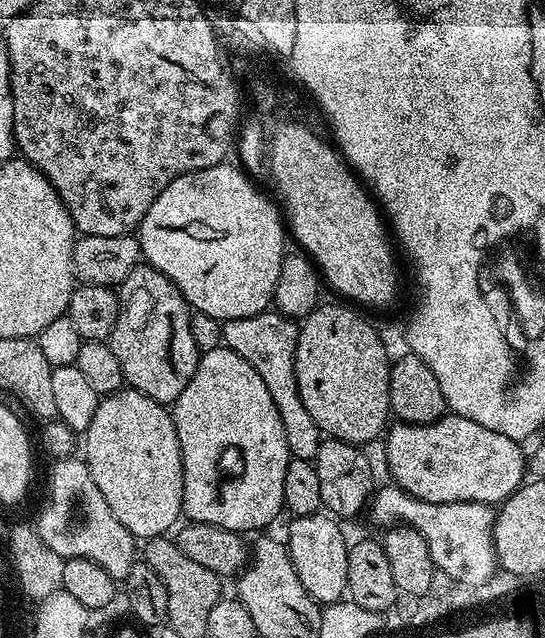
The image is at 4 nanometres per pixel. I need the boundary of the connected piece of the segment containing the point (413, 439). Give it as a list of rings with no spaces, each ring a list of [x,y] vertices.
[[[446,413],[441,416],[441,418],[436,419],[433,423],[402,423],[398,422],[397,427],[390,426],[388,428],[387,434],[384,436],[385,439],[385,463],[389,466],[389,471],[393,474],[392,482],[398,487],[402,487],[407,493],[411,493],[411,497],[416,499],[422,499],[428,503],[488,503],[490,505],[500,505],[505,502],[505,500],[511,498],[511,496],[517,492],[517,488],[521,486],[522,483],[526,482],[527,479],[527,455],[523,450],[521,452],[522,444],[518,440],[512,439],[511,437],[503,437],[503,433],[494,433],[492,429],[483,429],[483,425],[475,425],[475,421],[467,421],[467,417],[459,417],[458,415],[452,413]]]

